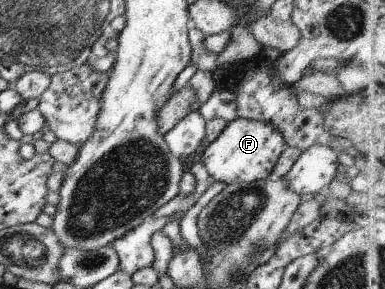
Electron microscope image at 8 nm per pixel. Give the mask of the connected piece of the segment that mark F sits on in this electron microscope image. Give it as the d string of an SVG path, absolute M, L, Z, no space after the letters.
M235 118L226 122L221 133L205 145L199 159L211 181L249 187L254 181L267 179L285 146L284 137L269 122Z

